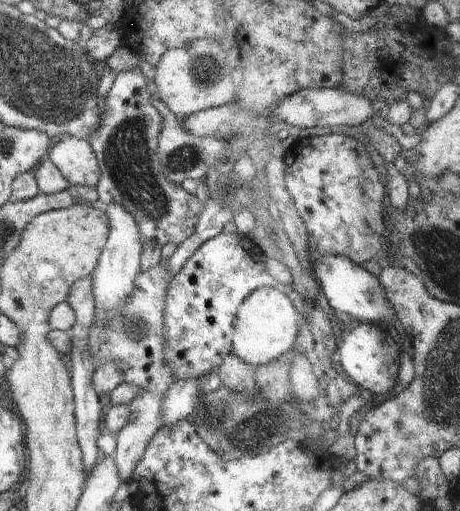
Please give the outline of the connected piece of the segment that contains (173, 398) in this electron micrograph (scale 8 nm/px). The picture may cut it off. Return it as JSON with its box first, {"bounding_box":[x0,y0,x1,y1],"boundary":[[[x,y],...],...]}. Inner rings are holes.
{"bounding_box":[161,380,202,425],"boundary":[[[174,380],[165,392],[165,399],[161,405],[163,425],[173,425],[181,419],[191,419],[200,401],[198,392],[202,380]]]}

